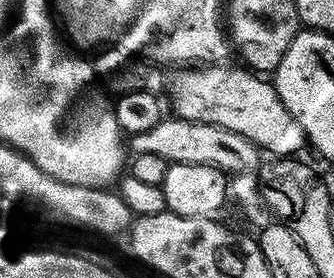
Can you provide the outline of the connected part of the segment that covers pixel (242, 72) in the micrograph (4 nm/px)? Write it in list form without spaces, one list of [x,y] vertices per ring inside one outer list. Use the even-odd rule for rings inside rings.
[[[218,64],[207,66],[180,66],[167,77],[166,96],[172,99],[177,117],[199,124],[222,126],[254,142],[261,153],[272,158],[292,158],[306,148],[304,131],[298,121],[286,110],[276,93],[275,83],[266,81],[247,67],[228,68]]]

